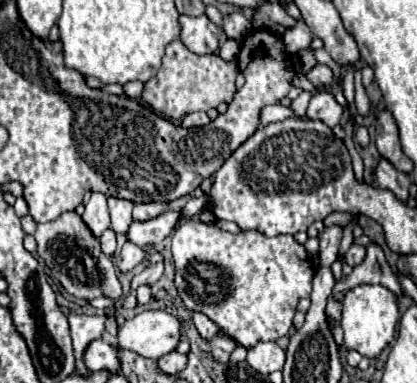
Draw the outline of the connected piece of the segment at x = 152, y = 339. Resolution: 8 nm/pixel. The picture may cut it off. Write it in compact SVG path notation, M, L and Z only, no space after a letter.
M146 310L118 324L118 346L144 358L158 360L176 350L180 326L178 318L164 310Z

